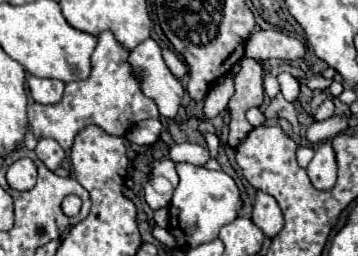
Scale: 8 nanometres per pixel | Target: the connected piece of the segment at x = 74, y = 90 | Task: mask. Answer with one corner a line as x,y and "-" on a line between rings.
112,32
98,36
98,46
92,54
92,74
86,80
66,84
64,98
58,104
44,106
32,102
28,106
28,122
34,136
54,138
64,150
74,142
74,136
88,126
98,126
110,136
124,136
136,122
146,118
158,118
158,106
142,92
142,80
136,76
134,66
128,60
130,50
118,44

